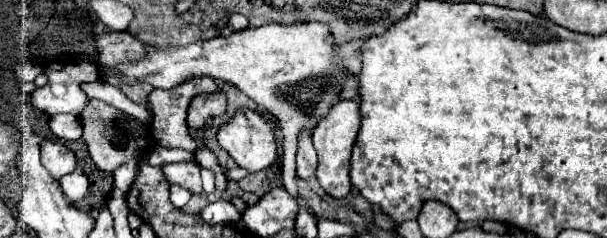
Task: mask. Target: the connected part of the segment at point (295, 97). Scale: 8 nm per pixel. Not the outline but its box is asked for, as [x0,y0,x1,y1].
[116,21,348,217]

